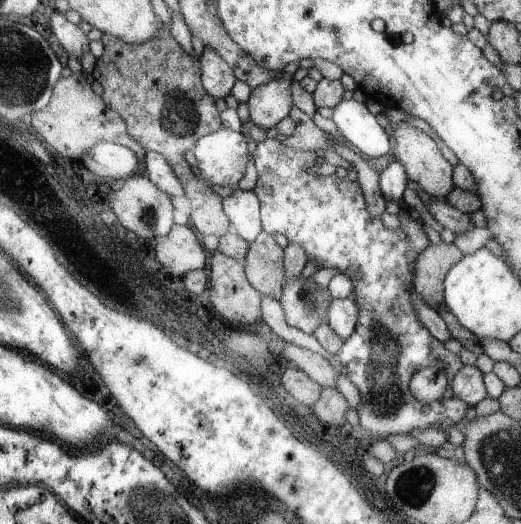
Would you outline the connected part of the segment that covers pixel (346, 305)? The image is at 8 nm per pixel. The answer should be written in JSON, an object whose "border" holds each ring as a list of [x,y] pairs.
{"border":[[[353,293],[344,299],[333,298],[329,307],[329,324],[340,338],[346,340],[358,324],[360,309]]]}

